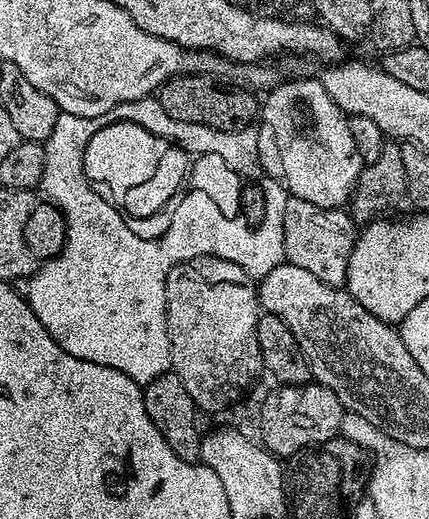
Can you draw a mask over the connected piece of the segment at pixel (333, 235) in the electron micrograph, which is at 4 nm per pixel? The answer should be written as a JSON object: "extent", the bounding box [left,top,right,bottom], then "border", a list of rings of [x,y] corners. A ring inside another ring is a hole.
{"extent":[284,198,357,287],"border":[[[293,198],[286,200],[284,209],[284,257],[290,264],[311,272],[322,284],[343,287],[348,281],[350,252],[356,243],[357,223],[347,209],[318,208],[310,200]]]}

